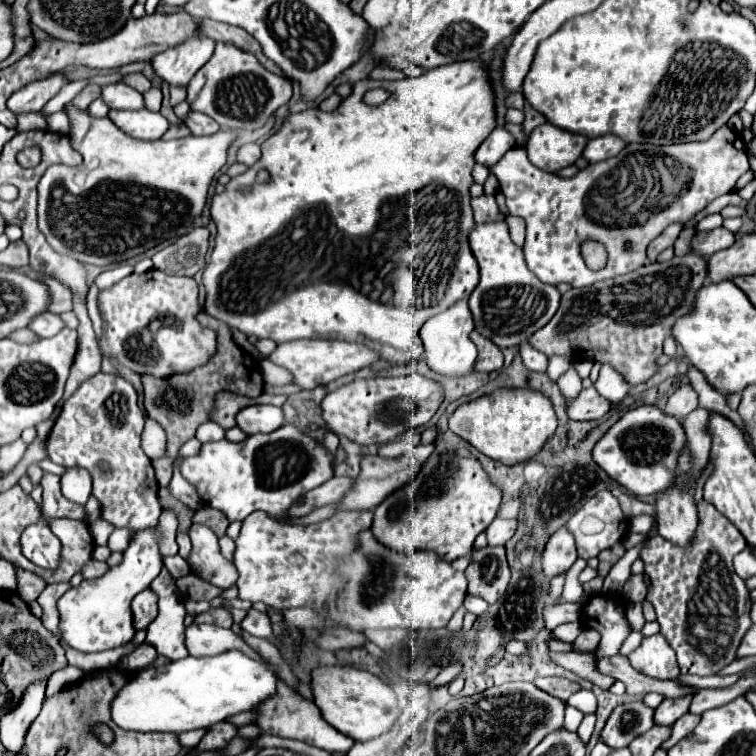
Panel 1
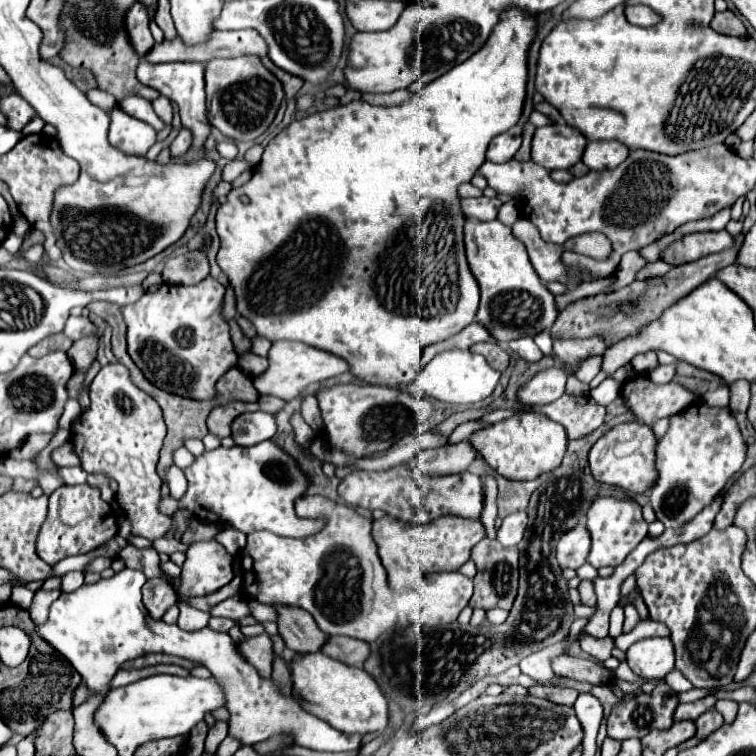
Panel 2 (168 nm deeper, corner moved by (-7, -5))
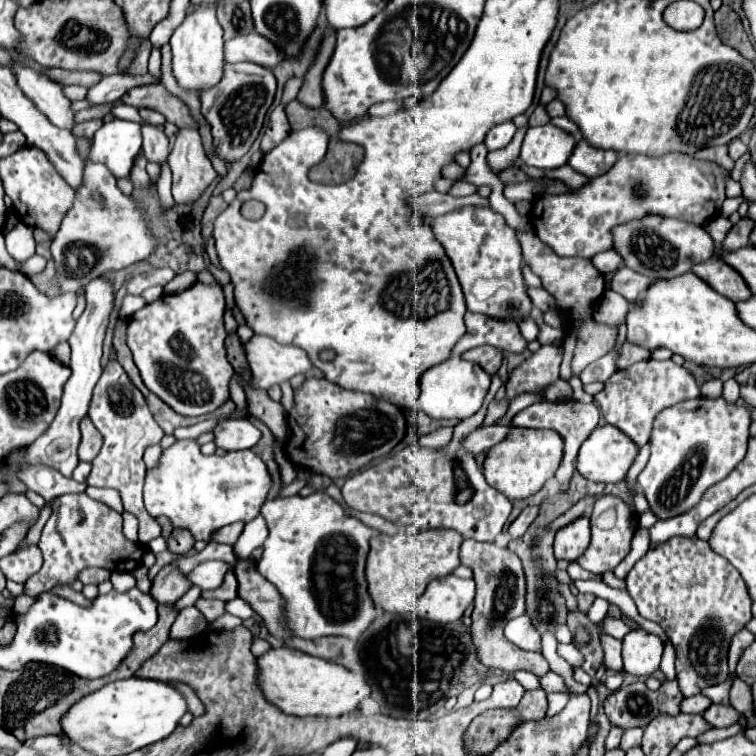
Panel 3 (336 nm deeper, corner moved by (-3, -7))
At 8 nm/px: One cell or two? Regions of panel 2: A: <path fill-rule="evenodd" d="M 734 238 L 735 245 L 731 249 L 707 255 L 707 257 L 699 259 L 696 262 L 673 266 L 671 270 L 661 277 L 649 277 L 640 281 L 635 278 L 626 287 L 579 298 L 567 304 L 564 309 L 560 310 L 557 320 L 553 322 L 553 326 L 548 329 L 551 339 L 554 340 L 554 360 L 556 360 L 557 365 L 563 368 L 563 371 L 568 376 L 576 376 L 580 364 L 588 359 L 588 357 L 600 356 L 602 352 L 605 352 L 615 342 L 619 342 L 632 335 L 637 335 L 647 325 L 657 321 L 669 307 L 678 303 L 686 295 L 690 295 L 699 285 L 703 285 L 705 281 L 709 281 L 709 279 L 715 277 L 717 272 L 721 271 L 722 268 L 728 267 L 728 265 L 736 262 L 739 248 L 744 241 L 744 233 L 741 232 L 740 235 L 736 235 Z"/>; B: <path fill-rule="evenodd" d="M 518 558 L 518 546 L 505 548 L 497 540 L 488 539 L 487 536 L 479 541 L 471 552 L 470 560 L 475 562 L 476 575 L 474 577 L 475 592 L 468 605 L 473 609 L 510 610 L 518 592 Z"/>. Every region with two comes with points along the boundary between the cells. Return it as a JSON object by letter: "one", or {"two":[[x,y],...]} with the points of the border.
{"A":{"two":[[554,340],[582,339],[598,336],[608,347]]},"B":"one"}

